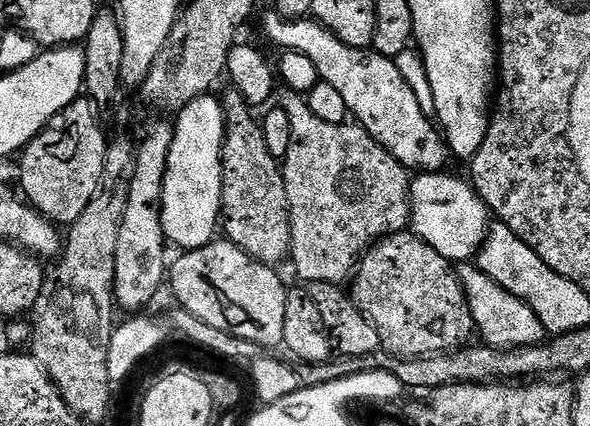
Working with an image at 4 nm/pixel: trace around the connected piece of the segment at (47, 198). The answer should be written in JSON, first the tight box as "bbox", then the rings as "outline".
{"bbox":[19,96,110,228],"outline":[[[81,96],[54,115],[19,155],[19,189],[28,205],[53,224],[64,228],[71,226],[82,212],[86,212],[86,204],[90,204],[98,192],[110,141],[100,121],[101,115],[92,102]]]}

